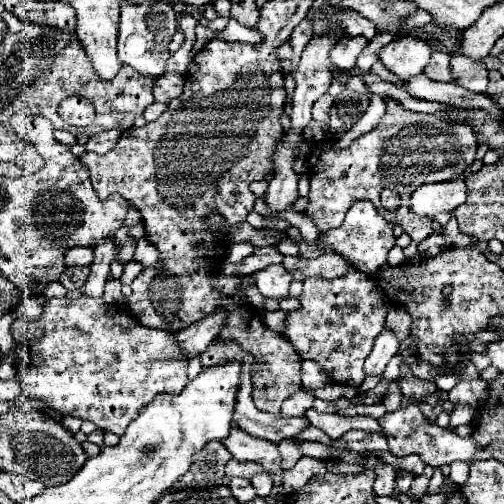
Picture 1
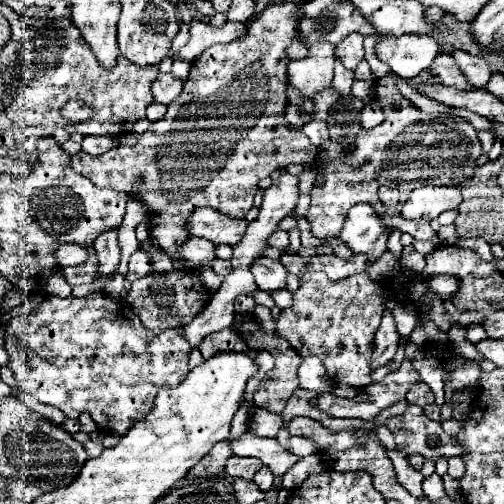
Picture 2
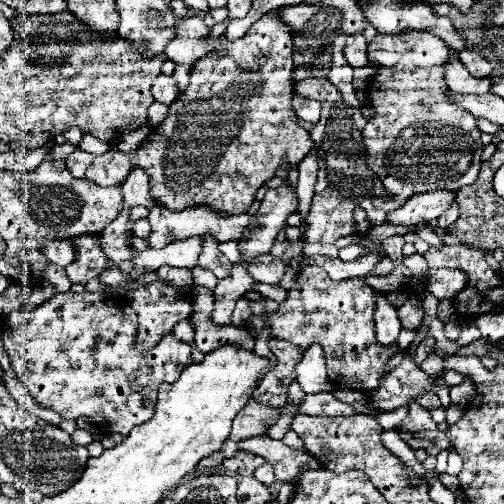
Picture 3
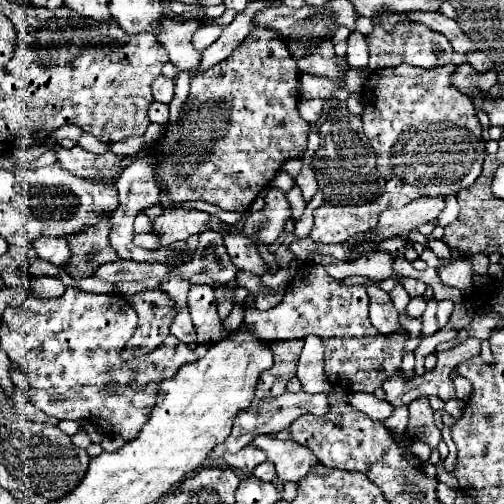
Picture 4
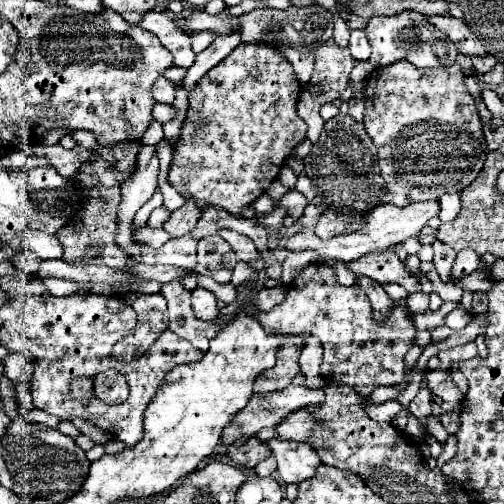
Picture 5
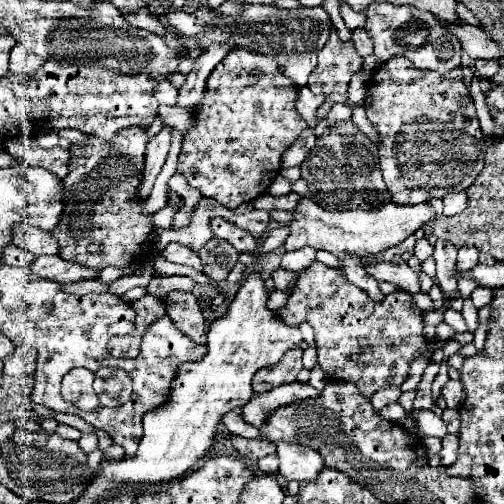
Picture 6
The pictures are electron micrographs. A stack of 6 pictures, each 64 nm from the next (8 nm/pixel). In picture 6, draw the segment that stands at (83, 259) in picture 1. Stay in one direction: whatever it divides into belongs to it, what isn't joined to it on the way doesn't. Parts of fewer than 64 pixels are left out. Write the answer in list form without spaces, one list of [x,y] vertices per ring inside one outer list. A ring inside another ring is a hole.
[[[16,226],[14,228],[14,244],[36,254],[36,256],[42,256],[42,254],[58,254],[58,242],[52,234],[48,232],[42,232],[34,226]]]

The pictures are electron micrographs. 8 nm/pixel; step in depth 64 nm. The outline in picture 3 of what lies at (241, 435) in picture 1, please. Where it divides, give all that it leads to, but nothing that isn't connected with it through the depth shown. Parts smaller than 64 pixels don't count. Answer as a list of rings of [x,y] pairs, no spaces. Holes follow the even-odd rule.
[[[260,434],[260,436],[252,436],[248,440],[242,440],[242,444],[238,444],[238,450],[262,456],[274,468],[276,480],[280,480],[280,482],[294,480],[300,472],[300,466],[312,458],[310,454],[302,454],[298,450],[288,448],[280,440],[272,440],[268,434]]]

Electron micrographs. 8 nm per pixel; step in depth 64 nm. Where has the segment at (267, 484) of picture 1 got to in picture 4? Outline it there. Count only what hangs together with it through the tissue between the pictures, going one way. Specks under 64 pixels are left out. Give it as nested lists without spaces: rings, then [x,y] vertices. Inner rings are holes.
[[[264,462],[264,464],[256,466],[254,476],[256,476],[256,478],[260,478],[260,480],[274,482],[274,478],[276,478],[276,474],[274,474],[274,464],[272,464],[272,462]]]

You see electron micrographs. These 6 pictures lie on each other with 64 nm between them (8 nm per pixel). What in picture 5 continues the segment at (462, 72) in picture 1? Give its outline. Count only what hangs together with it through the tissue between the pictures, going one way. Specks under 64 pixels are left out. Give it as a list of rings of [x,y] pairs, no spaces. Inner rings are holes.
[[[490,54],[488,56],[474,56],[472,64],[474,64],[474,68],[478,72],[488,72],[488,70],[492,70],[496,66],[496,58],[490,56]]]

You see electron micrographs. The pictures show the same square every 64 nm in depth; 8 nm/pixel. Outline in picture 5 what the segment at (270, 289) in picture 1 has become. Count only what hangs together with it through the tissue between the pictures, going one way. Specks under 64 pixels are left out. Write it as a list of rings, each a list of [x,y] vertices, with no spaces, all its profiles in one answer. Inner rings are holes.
[[[220,230],[220,236],[232,246],[238,262],[250,264],[250,262],[254,262],[258,258],[258,250],[256,250],[254,242],[248,236],[242,236],[242,234],[232,232],[232,230]]]

